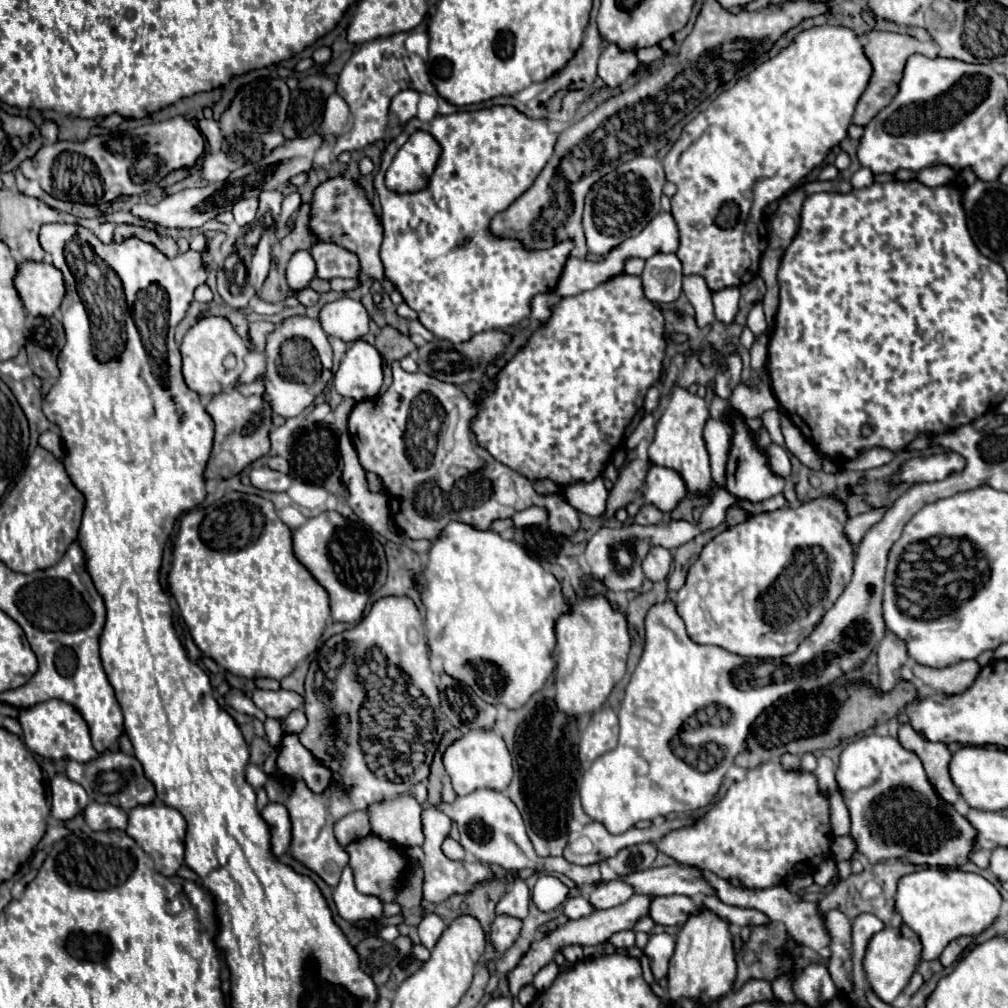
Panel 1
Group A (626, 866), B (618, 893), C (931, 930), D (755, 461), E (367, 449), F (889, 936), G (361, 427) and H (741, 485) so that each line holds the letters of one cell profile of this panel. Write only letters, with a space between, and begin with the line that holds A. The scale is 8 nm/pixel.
A
B
C
D H
E G
F

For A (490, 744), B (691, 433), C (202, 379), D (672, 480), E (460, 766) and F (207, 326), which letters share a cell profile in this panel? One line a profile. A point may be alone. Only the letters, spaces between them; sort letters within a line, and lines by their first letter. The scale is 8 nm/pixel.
A E
B
C F
D

